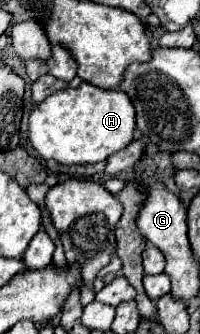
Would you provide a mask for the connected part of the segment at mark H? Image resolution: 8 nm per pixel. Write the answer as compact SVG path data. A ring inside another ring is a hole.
M81 82L79 88L65 88L65 90L53 92L43 102L35 104L29 116L29 140L37 150L37 154L43 160L55 160L67 166L105 160L113 152L119 152L121 148L125 148L133 140L133 132L135 132L135 108L129 96L121 90L101 90L87 82Z

